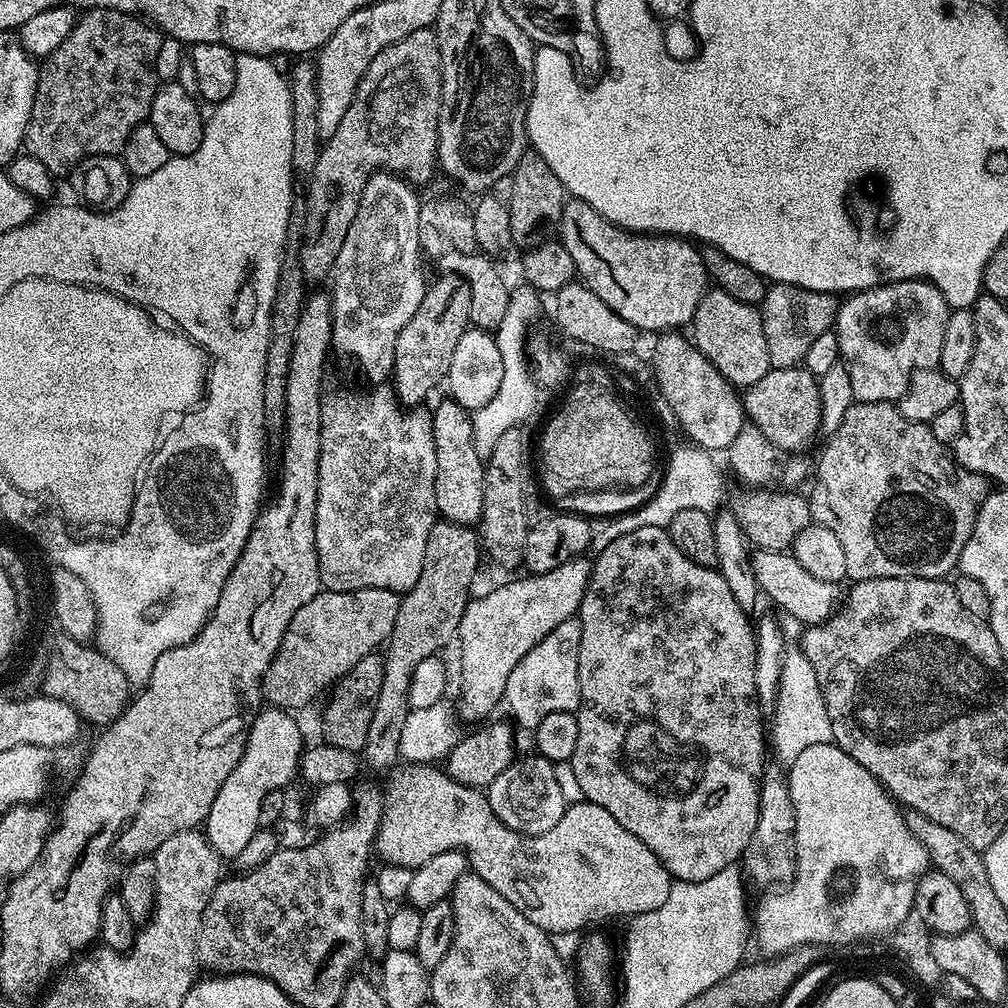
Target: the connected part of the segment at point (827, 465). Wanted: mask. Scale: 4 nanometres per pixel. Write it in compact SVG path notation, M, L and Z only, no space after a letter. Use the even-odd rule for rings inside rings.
M883 400L882 402L853 402L850 410L846 410L846 418L842 418L838 430L834 430L824 444L820 452L820 461L814 464L814 480L816 485L812 492L807 493L808 505L812 511L815 523L826 526L838 537L842 546L842 555L846 558L846 577L849 581L869 580L870 578L902 578L903 576L917 576L918 578L930 578L939 580L947 577L948 571L955 569L960 562L962 546L966 546L966 538L974 530L974 522L982 502L990 491L990 482L982 474L974 474L956 463L955 455L950 451L949 445L938 442L934 438L931 427L928 424L910 422L910 418L902 418L899 407L895 403Z

